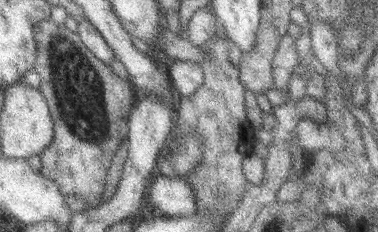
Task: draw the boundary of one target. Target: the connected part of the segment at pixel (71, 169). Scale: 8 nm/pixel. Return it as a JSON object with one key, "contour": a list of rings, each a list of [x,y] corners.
{"contour":[[[51,19],[40,21],[33,27],[33,39],[36,56],[32,69],[36,71],[41,82],[37,88],[44,97],[50,118],[52,119],[52,138],[49,145],[38,155],[40,171],[49,178],[66,196],[74,197],[86,207],[98,206],[99,196],[105,186],[105,173],[118,144],[126,136],[128,127],[126,119],[129,106],[137,102],[128,81],[123,81],[108,65],[101,63],[82,43],[78,35],[68,30],[63,24],[55,24]]]}

